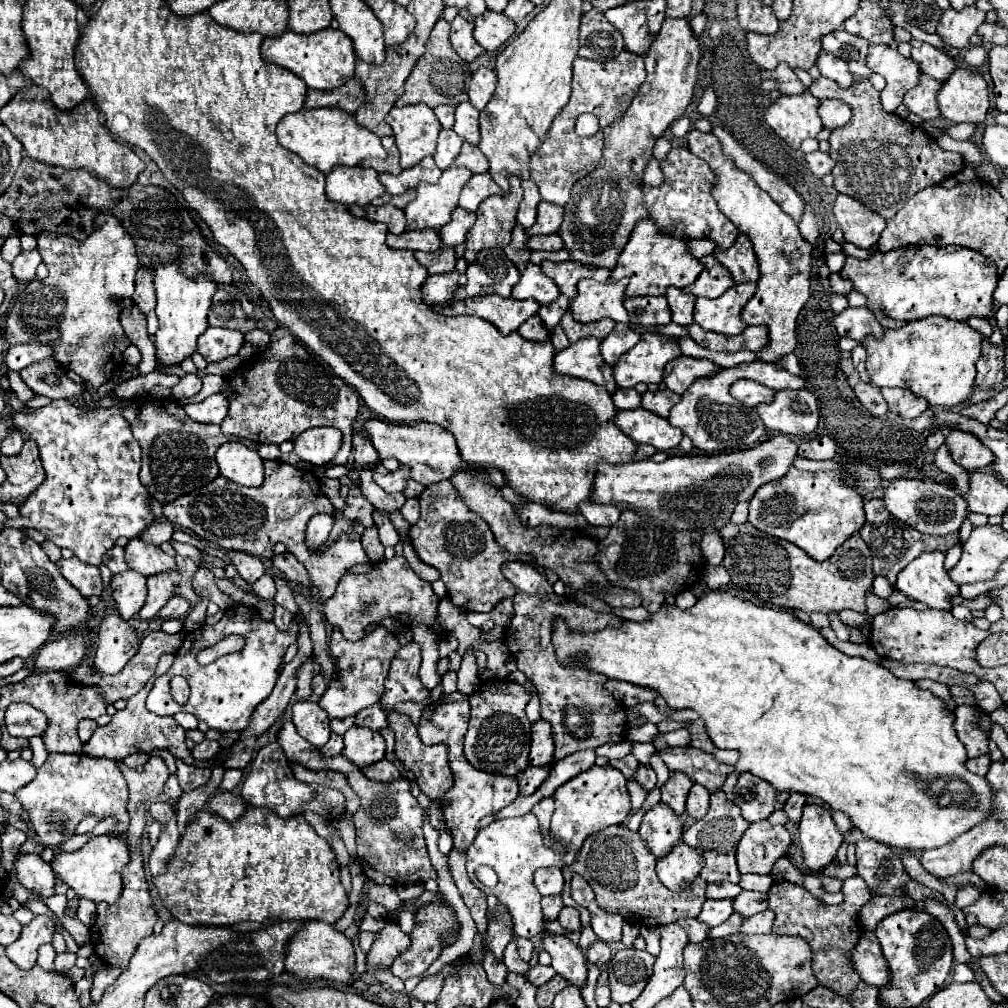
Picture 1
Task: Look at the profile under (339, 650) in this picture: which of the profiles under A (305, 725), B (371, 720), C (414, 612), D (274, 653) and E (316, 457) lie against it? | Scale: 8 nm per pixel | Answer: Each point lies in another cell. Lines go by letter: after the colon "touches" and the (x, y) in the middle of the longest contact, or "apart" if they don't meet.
A: touches (323, 709)
B: touches (366, 707)
C: touches (344, 635)
D: apart
E: apart

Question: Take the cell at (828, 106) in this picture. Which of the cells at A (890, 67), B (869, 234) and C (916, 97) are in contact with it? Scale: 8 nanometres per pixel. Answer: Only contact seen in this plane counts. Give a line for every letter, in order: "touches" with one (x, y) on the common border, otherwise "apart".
A: apart
B: apart
C: apart

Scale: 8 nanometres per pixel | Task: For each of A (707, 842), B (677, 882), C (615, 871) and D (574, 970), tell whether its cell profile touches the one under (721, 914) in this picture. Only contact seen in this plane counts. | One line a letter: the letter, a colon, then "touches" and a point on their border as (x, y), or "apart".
A: apart
B: apart
C: touches (701, 908)
D: apart

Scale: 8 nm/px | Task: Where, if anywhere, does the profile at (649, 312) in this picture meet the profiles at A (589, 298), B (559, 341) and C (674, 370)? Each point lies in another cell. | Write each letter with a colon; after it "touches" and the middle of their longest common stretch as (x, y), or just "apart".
A: touches (626, 310)
B: apart
C: apart

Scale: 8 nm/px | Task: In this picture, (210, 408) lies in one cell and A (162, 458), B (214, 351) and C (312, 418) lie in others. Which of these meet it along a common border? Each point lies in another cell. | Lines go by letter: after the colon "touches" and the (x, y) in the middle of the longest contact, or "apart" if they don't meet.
A: touches (197, 421)
B: apart
C: touches (227, 408)

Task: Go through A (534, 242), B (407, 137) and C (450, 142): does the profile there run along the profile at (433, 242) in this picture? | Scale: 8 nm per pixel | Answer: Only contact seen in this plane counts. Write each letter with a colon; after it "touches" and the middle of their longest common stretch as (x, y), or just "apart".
A: apart
B: apart
C: apart

